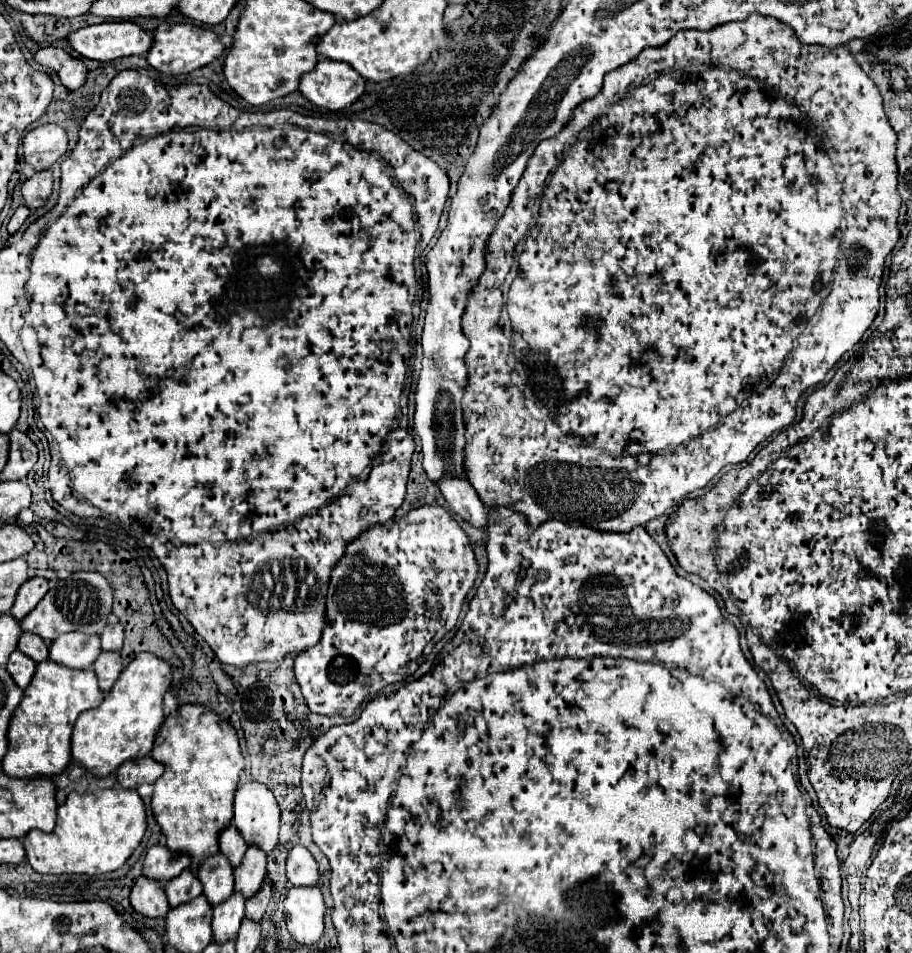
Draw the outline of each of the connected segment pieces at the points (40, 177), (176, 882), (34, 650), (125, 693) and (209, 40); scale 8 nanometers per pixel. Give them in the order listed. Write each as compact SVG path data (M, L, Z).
M49 170L37 172L33 178L29 178L21 192L23 192L23 200L31 210L37 210L45 204L45 200L51 196L51 188L53 188L53 178Z
M191 868L183 870L183 874L171 878L171 882L165 884L165 894L169 898L171 908L185 904L185 902L191 902L201 892L203 892L203 886Z
M27 632L21 634L21 638L19 638L19 650L23 654L27 654L33 662L43 662L43 660L49 658L47 644L39 636L35 636L35 634L27 634Z
M149 652L137 654L115 682L111 694L95 710L83 712L71 734L71 756L91 774L103 778L113 774L123 762L147 756L163 724L163 694L171 686L171 666Z
M159 24L153 34L153 46L145 54L147 62L163 72L163 74L187 74L193 72L209 62L213 62L217 56L221 56L225 50L223 42L217 34L213 34L209 28L195 26L195 24Z

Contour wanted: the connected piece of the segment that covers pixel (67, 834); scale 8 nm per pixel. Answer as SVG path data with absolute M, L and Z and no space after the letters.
M109 788L109 790L99 790L95 794L69 794L65 804L59 806L57 814L57 826L53 832L41 832L41 830L31 830L21 842L27 852L27 862L31 868L39 874L107 874L117 868L121 868L127 858L133 854L133 850L139 846L143 840L147 828L147 816L145 816L145 806L143 800L135 790L125 790L125 788Z

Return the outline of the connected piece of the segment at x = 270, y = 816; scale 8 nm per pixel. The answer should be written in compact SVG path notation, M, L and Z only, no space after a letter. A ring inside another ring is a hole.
M239 782L235 790L233 824L247 844L257 844L267 854L279 838L279 804L273 792L261 782Z

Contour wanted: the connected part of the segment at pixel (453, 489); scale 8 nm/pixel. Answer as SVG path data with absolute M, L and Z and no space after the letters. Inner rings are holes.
M447 474L447 478L443 478L443 482L439 482L437 486L439 486L441 494L445 496L447 504L459 516L463 516L475 528L485 530L487 508L483 506L483 502L479 500L479 494L469 486L469 482L465 478L453 478Z

